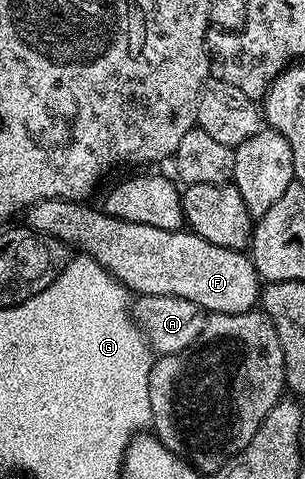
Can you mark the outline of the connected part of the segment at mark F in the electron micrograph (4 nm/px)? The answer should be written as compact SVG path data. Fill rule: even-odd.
M39 199L34 205L25 207L22 212L23 226L31 231L41 231L44 235L53 235L71 245L77 252L90 256L98 265L107 269L123 287L137 296L169 295L182 297L186 301L194 301L205 313L213 315L237 315L243 311L253 310L257 306L262 280L256 266L244 251L222 249L222 245L210 245L193 231L181 229L154 229L154 225L138 225L132 221L122 221L107 215L103 209L96 211L84 201L70 199Z

